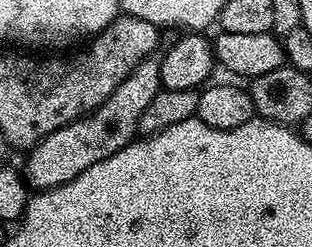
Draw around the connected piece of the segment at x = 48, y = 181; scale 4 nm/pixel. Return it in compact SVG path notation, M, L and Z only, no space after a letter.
M149 59L137 63L134 71L130 71L130 75L118 83L106 103L99 105L87 117L81 117L79 121L46 135L46 139L27 150L28 162L22 165L27 184L36 191L53 189L82 175L86 167L94 167L94 163L102 163L102 159L110 159L110 155L122 151L122 147L137 140L138 119L142 119L142 111L146 111L146 106L153 101L154 95L160 93L161 88L159 60Z

